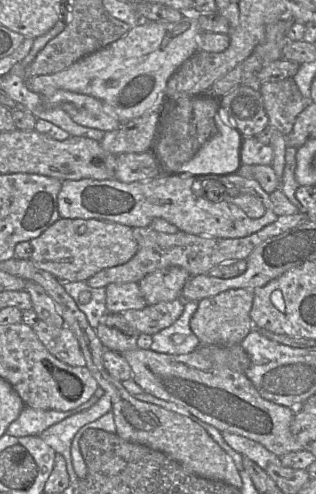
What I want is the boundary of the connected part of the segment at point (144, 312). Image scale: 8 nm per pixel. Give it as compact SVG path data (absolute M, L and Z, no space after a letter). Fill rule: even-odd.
M179 297L173 301L147 305L140 310L127 310L121 314L124 321L139 333L154 335L171 326L181 316L184 302Z

